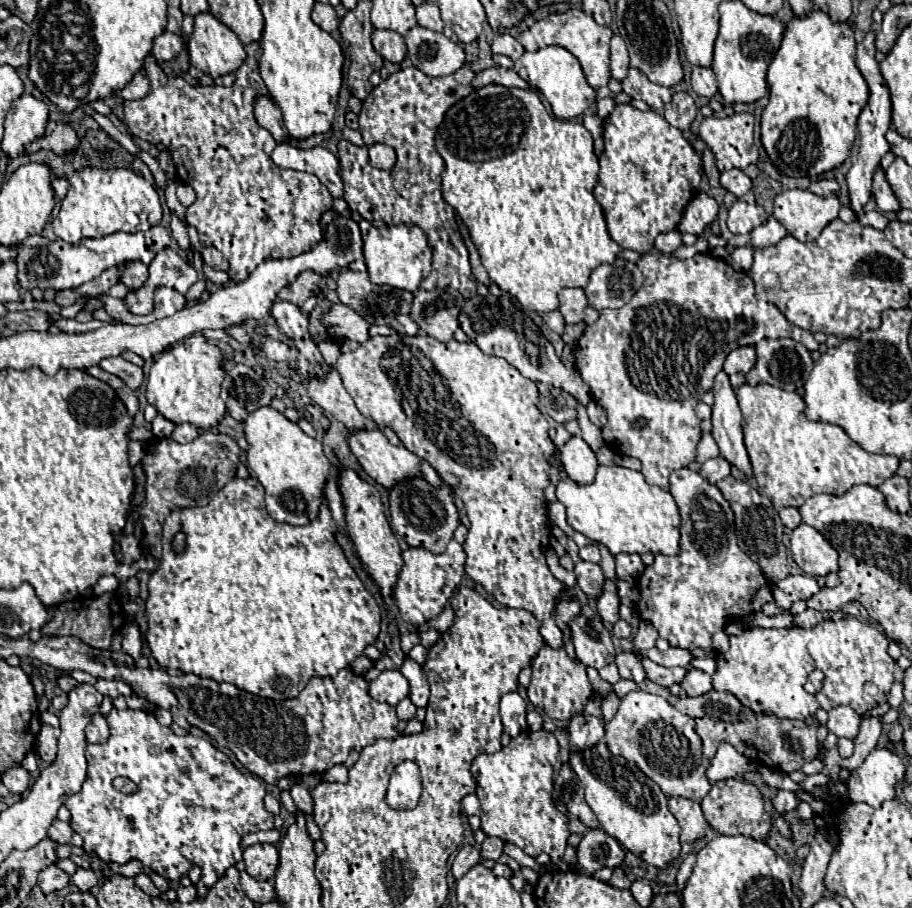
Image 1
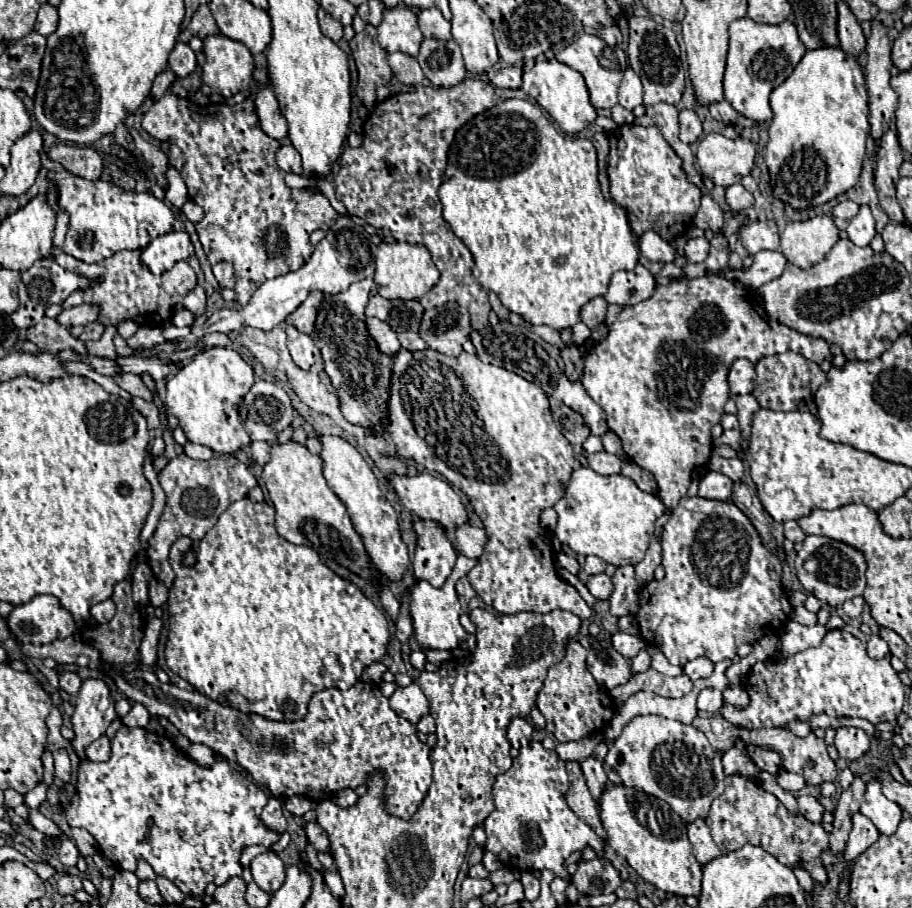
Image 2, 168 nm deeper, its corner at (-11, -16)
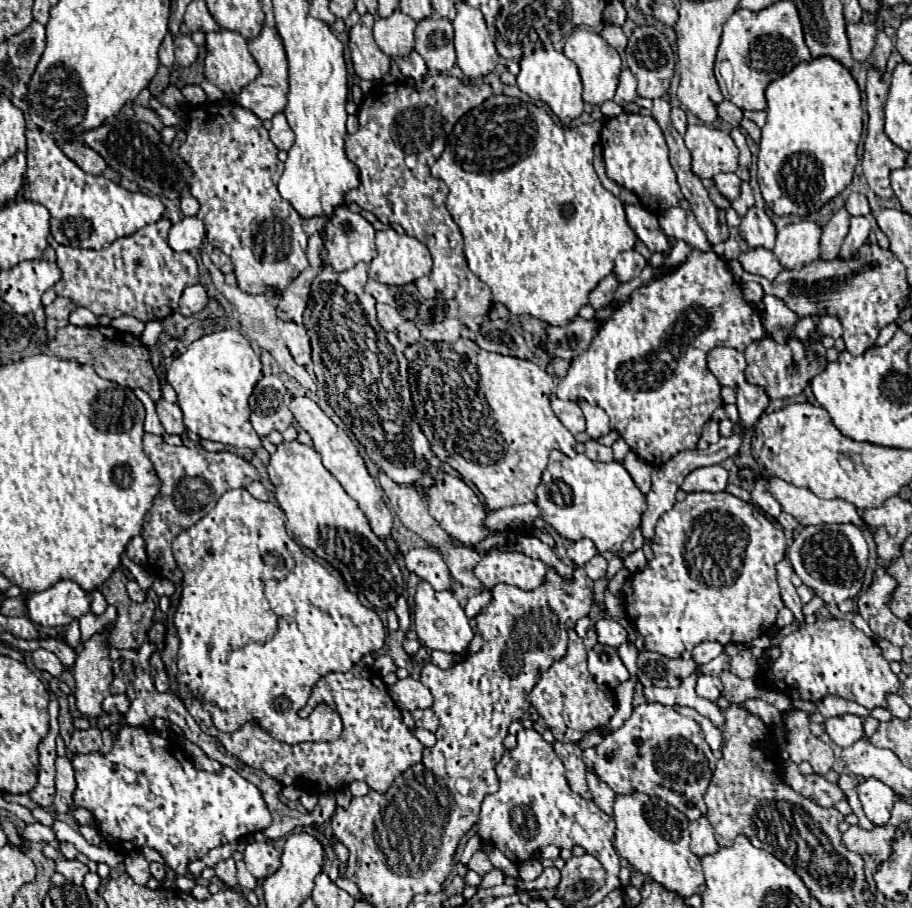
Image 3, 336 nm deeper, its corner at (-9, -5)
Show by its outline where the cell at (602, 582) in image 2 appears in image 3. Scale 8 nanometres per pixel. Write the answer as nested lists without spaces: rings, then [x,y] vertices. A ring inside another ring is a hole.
[[[595,555],[595,557],[585,565],[585,571],[587,571],[589,579],[597,581],[597,579],[605,577],[605,573],[607,573],[607,561],[605,561],[601,555]]]

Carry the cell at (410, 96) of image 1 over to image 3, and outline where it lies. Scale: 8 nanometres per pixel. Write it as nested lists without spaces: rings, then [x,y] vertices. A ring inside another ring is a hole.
[[[439,73],[429,75],[419,83],[419,91],[405,85],[405,83],[383,83],[377,85],[375,91],[367,93],[361,107],[359,107],[359,131],[345,137],[345,155],[353,165],[359,169],[359,181],[361,185],[357,189],[351,189],[345,193],[345,203],[357,203],[361,209],[371,211],[379,221],[383,223],[399,223],[409,237],[415,237],[427,245],[433,257],[433,269],[429,275],[415,281],[417,289],[425,299],[455,299],[459,303],[461,321],[477,331],[485,315],[489,313],[493,301],[491,301],[491,289],[469,271],[467,259],[463,255],[463,235],[449,211],[445,209],[447,199],[447,185],[439,179],[431,177],[431,165],[439,159],[439,155],[445,149],[447,135],[453,131],[453,125],[473,107],[481,105],[487,97],[491,97],[491,85],[485,81],[475,79],[455,79],[451,75]]]

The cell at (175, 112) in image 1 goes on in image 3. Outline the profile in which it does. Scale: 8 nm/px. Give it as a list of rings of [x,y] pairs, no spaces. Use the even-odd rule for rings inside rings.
[[[215,101],[203,105],[189,105],[187,113],[187,141],[179,149],[179,157],[189,165],[193,177],[189,179],[191,195],[199,201],[197,219],[203,221],[207,243],[215,249],[221,249],[231,257],[235,265],[237,287],[245,293],[259,295],[265,293],[267,287],[285,289],[307,265],[307,239],[313,233],[321,233],[325,227],[325,217],[301,217],[291,203],[287,203],[279,191],[277,183],[283,173],[283,163],[277,157],[277,149],[269,139],[267,129],[261,119],[253,115],[249,109],[233,103],[221,105]]]

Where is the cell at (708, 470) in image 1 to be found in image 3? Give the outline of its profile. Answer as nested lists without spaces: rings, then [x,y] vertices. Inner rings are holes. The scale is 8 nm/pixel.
[[[721,465],[699,467],[685,477],[681,489],[685,493],[693,493],[693,491],[719,493],[719,491],[725,491],[727,489],[727,471]]]

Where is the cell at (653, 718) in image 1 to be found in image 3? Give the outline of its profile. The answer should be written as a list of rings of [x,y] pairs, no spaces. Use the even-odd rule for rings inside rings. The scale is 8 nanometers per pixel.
[[[641,703],[631,717],[597,745],[595,773],[619,795],[641,791],[665,799],[677,807],[689,821],[705,815],[703,795],[713,777],[717,759],[705,741],[701,727],[679,715],[673,707],[661,703]]]

